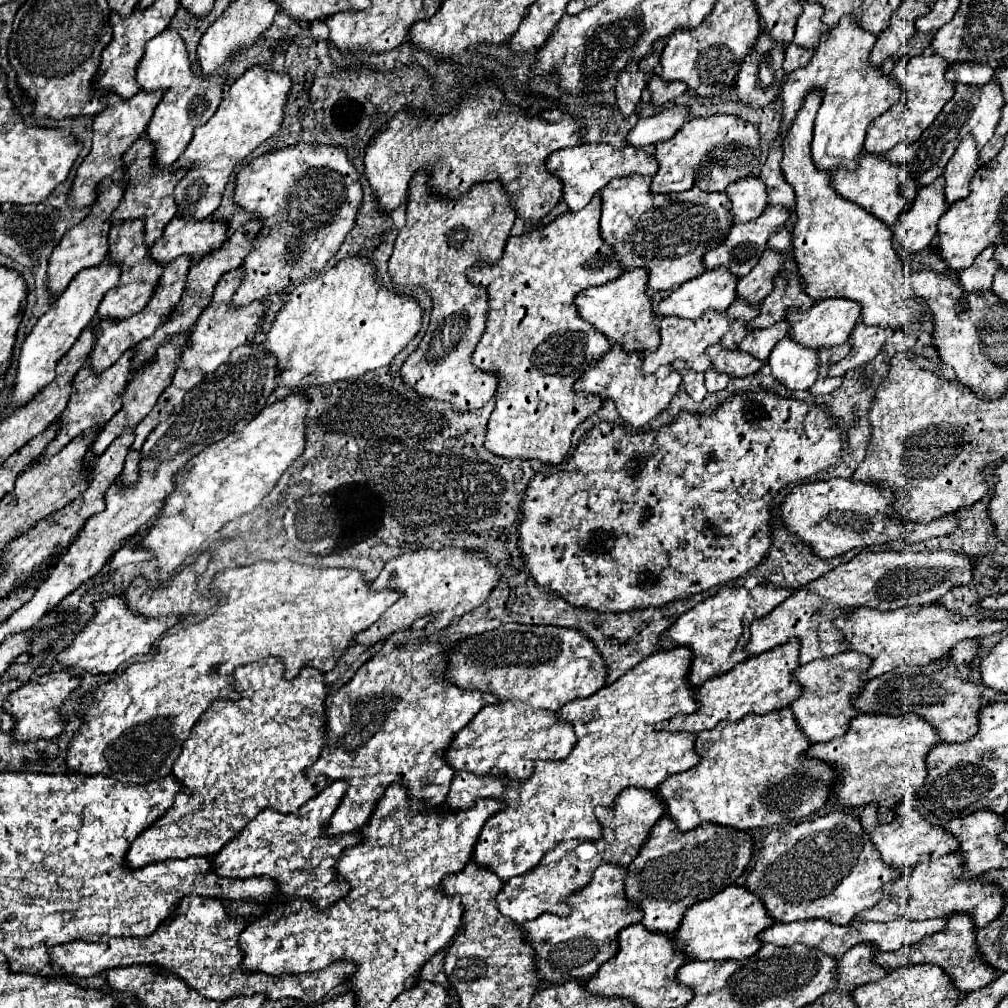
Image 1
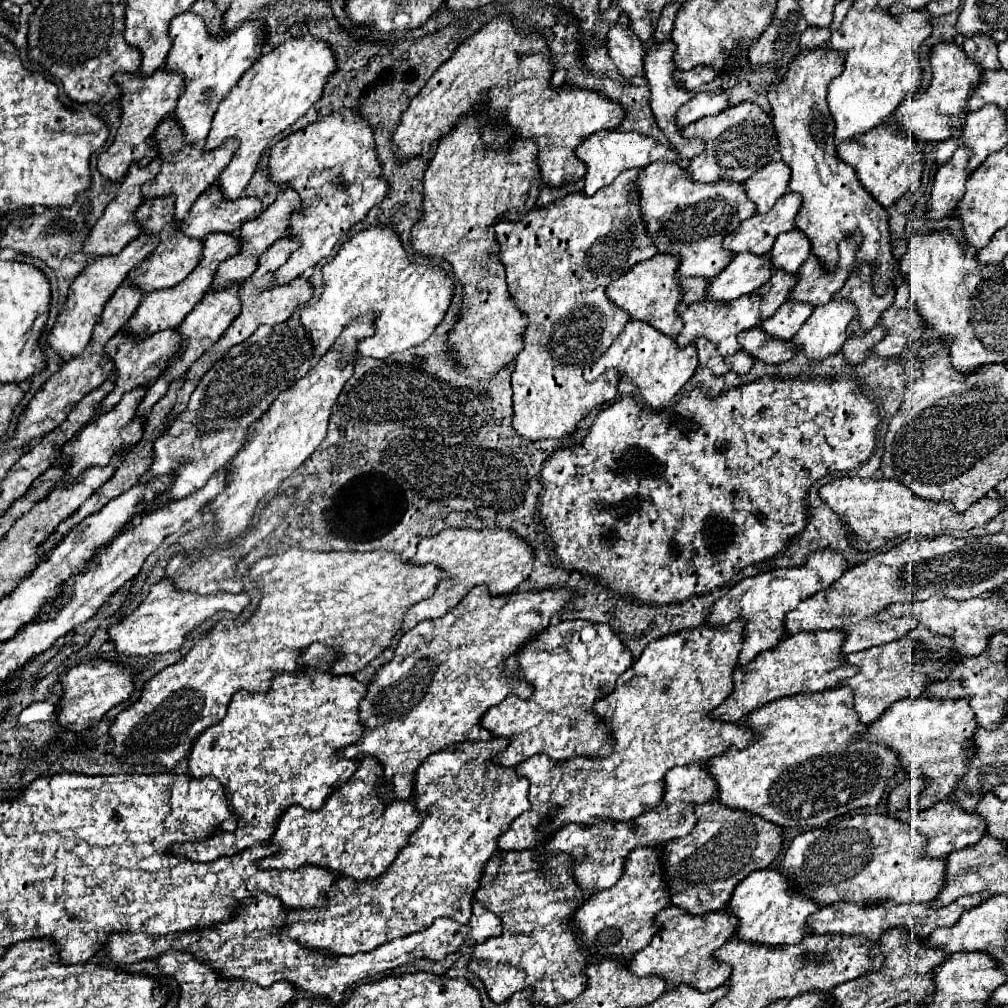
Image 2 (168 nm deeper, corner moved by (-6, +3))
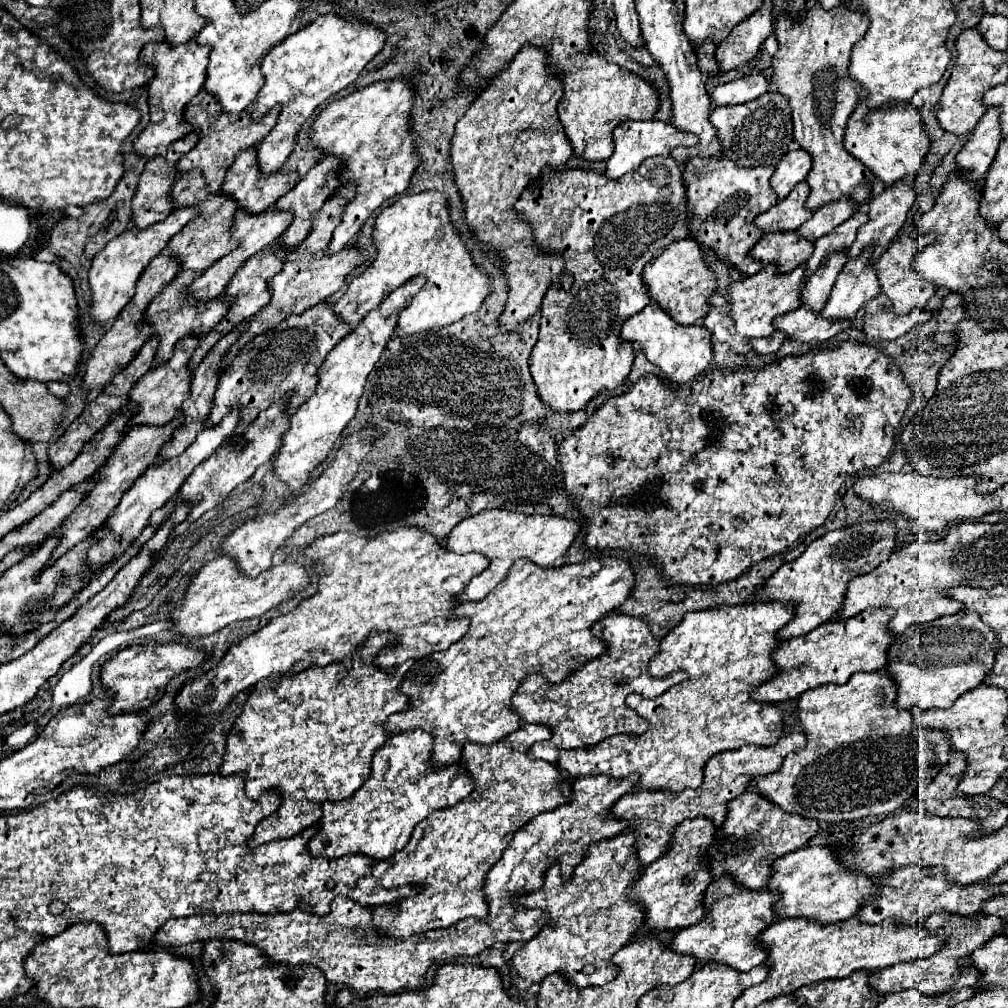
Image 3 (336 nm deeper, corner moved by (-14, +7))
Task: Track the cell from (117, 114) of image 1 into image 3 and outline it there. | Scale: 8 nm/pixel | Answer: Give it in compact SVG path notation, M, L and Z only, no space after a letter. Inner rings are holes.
M168 41L148 43L140 57L156 69L154 79L148 87L148 105L150 105L150 125L140 133L140 137L134 143L136 153L144 157L156 157L164 155L168 147L192 131L192 127L184 121L184 105L192 97L196 97L204 85L206 67L208 67L208 47L196 45L196 41L188 41L188 45L168 45Z

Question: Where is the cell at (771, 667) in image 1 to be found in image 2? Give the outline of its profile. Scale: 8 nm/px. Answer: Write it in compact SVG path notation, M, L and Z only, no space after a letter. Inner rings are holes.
M800 631L796 635L784 637L774 649L760 653L752 663L734 671L734 689L722 705L710 711L710 719L736 723L742 721L752 709L762 707L774 699L808 691L818 693L836 687L842 679L848 679L856 673L852 665L844 663L844 655L840 655L842 641L844 633L840 631Z

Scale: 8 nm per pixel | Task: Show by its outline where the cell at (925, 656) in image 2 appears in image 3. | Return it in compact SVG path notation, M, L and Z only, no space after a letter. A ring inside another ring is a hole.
M976 613L946 615L926 625L908 627L888 651L886 671L898 685L896 705L902 709L948 709L962 693L984 681L1000 647L996 633Z

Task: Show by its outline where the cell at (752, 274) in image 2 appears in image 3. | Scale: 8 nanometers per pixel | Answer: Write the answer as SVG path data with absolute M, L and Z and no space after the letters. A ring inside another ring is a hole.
M798 231L768 233L752 249L752 257L762 263L778 263L780 273L788 273L794 267L806 263L812 257L814 243L800 237Z

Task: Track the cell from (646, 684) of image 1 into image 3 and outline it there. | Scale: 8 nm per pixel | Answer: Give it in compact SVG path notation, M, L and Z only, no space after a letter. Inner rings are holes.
M742 603L742 605L720 605L720 607L714 607L714 609L708 609L708 611L694 611L694 613L688 613L682 623L678 627L674 627L662 641L660 641L660 653L652 659L650 663L650 673L654 677L666 677L668 673L672 671L686 671L690 675L688 681L682 681L674 687L670 687L666 693L662 693L660 697L656 699L644 699L636 693L628 695L626 697L626 705L634 711L640 713L640 717L648 719L648 731L644 735L616 735L616 737L608 737L604 739L602 743L598 743L596 747L592 749L572 749L572 751L560 751L560 761L558 761L558 767L562 771L568 771L570 777L582 777L582 775L608 775L608 777L628 777L632 773L638 773L640 775L640 781L638 785L634 787L634 791L638 789L668 789L668 791L684 791L684 789L698 789L702 785L702 773L704 773L704 765L706 761L716 755L716 753L722 753L722 751L730 751L730 749L740 749L742 745L746 743L752 743L752 745L760 745L760 747L768 747L768 745L776 745L776 741L780 739L780 735L784 733L784 713L782 709L778 709L776 705L772 703L760 703L760 701L754 701L750 695L756 687L760 687L762 683L766 683L768 679L776 677L780 671L776 667L776 663L772 661L772 653L774 649L778 647L780 643L780 637L778 637L778 631L794 617L794 603Z

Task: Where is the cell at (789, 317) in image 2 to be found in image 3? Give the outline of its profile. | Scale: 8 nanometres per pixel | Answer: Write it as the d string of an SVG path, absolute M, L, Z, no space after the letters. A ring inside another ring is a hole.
M842 249L840 253L832 253L824 259L824 263L808 279L808 285L802 291L804 305L808 305L812 311L824 309L824 301L828 301L828 293L832 291L832 285L842 267L846 265L846 261L848 261L846 249Z

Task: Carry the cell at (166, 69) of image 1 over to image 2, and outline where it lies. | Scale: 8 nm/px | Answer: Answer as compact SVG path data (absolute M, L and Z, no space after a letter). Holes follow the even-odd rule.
M186 11L172 19L168 37L172 47L168 51L164 69L170 73L180 73L186 87L186 91L178 97L174 121L180 125L186 145L200 145L210 131L210 123L220 101L224 101L228 91L232 91L232 87L236 87L240 81L242 73L260 57L264 43L262 25L250 21L234 29L228 37L212 39L204 29L202 17Z

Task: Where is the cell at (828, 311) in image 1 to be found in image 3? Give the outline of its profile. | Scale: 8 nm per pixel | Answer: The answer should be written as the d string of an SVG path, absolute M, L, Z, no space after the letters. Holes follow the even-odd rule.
M922 233L916 239L912 235L902 235L886 249L886 253L878 259L878 263L874 263L874 269L878 273L878 281L882 285L882 291L890 297L890 301L894 303L894 311L898 315L904 315L914 307L926 307L926 303L930 301L930 297L938 289L930 281L924 281L920 277L920 273L916 273L916 269L912 269L912 261L914 261L916 253L920 249L924 249L926 245L930 245L932 241L936 241L936 233Z

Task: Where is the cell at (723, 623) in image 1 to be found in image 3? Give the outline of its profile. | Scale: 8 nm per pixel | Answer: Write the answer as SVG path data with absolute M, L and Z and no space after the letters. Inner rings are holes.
M892 519L864 521L864 523L856 523L852 527L828 531L826 535L812 541L796 561L784 563L764 583L766 589L762 589L754 601L782 601L782 603L792 601L796 605L796 615L778 635L782 639L806 635L808 631L812 631L812 629L820 627L822 623L836 617L836 613L840 611L840 605L844 601L848 581L852 577L870 573L882 561L886 561L894 551L900 549L896 535L898 535L898 529Z

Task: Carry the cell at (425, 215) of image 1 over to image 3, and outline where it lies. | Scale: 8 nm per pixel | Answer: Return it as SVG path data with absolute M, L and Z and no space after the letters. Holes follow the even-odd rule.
M524 45L520 53L512 59L510 65L504 67L490 83L482 89L478 99L470 105L466 115L456 123L456 133L452 137L452 165L456 185L464 199L466 223L474 229L474 237L482 243L482 247L490 253L498 253L506 257L504 269L510 283L506 309L500 315L500 325L506 331L514 331L528 317L532 317L542 303L548 285L556 283L560 271L564 267L564 259L558 253L548 253L534 243L532 227L522 221L522 217L512 209L518 197L526 187L530 187L538 177L542 167L562 169L566 161L572 157L572 145L564 133L564 127L558 121L556 105L562 99L564 87L558 73L548 73L548 53L534 45Z

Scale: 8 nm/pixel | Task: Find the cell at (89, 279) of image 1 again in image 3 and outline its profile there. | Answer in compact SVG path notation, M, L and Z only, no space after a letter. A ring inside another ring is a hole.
M182 207L172 211L164 221L154 223L146 229L126 229L122 235L114 237L92 261L92 269L90 269L90 287L92 287L92 307L90 307L90 315L96 323L100 325L108 325L112 323L112 319L118 317L118 313L124 309L124 305L128 305L128 301L134 297L136 293L136 281L140 279L142 271L146 269L146 265L152 261L152 257L160 255L160 251L168 245L170 237L176 235L178 231L182 231L182 227L192 221L198 215L196 207Z

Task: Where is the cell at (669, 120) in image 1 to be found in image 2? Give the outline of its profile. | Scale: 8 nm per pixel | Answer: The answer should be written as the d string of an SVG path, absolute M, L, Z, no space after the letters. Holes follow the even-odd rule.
M706 91L696 93L688 103L684 103L676 113L676 125L682 129L684 125L690 125L706 115L716 115L724 111L728 105L728 99L722 91Z

